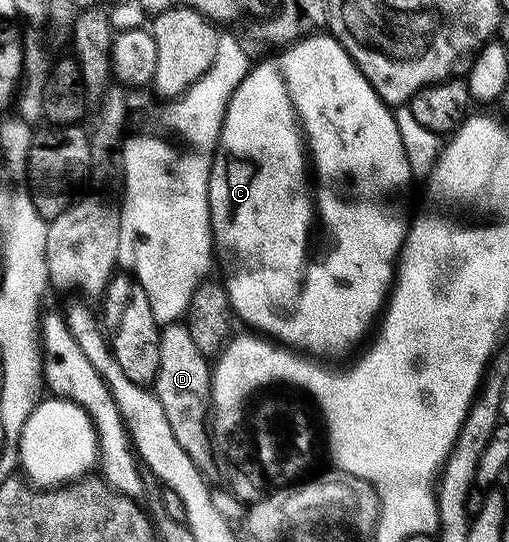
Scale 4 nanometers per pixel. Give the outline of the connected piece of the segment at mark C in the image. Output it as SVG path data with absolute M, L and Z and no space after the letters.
M310 34L296 44L290 44L276 54L269 55L273 56L258 64L256 61L243 82L239 82L235 94L231 94L221 123L221 136L217 139L217 150L213 154L209 175L209 224L213 228L215 260L219 268L221 264L220 279L227 290L234 317L249 327L246 329L313 358L341 356L356 346L357 339L369 327L374 327L379 313L387 303L395 279L395 265L407 231L405 208L397 201L397 195L414 177L399 136L394 109L382 102L379 94L375 94L371 82L363 78L347 50L343 50L343 46L332 34Z

